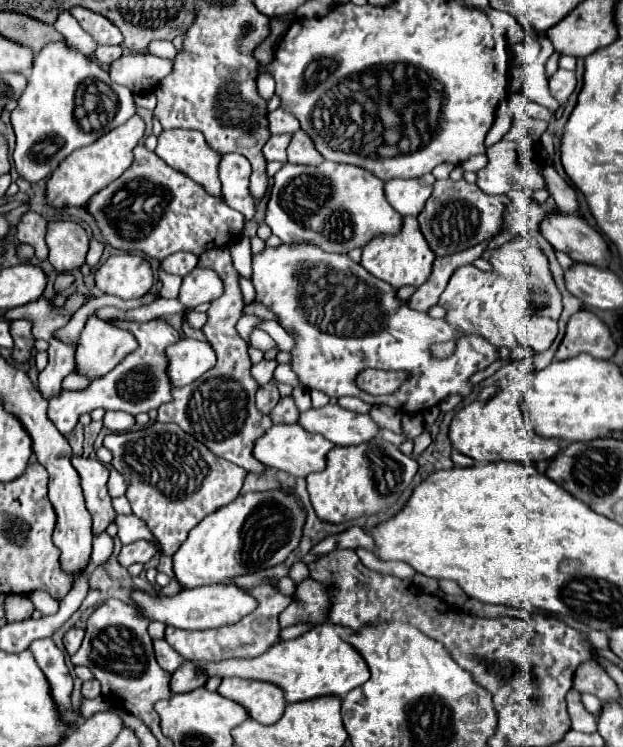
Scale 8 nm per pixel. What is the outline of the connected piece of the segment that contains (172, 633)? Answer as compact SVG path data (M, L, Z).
M271 585L243 587L243 589L249 591L251 595L255 595L257 609L251 611L249 615L245 615L245 619L241 619L239 623L233 623L229 627L205 629L205 631L185 631L185 629L177 629L177 627L167 627L163 639L175 651L179 651L179 655L185 657L187 661L221 661L221 659L231 659L231 657L249 659L249 657L257 657L257 655L265 653L269 647L279 643L279 633L281 633L279 615L283 609L289 607L291 597L283 595L281 591L277 591L277 587L271 587Z

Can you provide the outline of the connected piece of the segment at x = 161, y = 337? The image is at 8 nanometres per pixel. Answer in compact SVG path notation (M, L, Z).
M153 319L147 323L121 321L119 325L135 335L135 339L139 341L139 349L129 353L112 371L95 379L85 391L63 390L61 395L48 400L47 417L63 435L69 435L73 431L79 415L89 413L97 407L137 415L137 413L147 413L149 409L157 409L159 405L171 399L171 383L165 373L167 369L165 349L179 341L179 333L167 321L161 319Z

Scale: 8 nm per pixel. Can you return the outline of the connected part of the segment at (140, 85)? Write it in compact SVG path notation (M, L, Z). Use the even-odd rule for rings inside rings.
M127 53L119 57L111 65L111 79L119 85L125 85L131 89L131 93L147 95L151 93L157 83L167 77L173 69L173 61L155 57L151 53ZM137 89L137 91L135 91ZM149 89L149 91L141 91Z

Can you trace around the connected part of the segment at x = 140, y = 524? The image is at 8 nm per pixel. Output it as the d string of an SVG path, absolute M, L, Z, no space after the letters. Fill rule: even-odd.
M133 514L118 515L115 524L119 529L117 535L119 535L121 543L133 543L133 541L139 541L139 539L147 539L157 547L157 551L161 551L161 543L157 543L155 535L151 535L146 523L137 516Z

